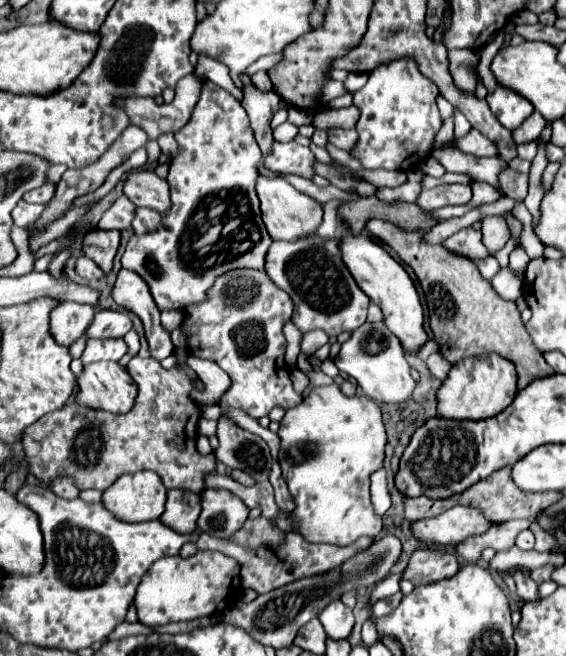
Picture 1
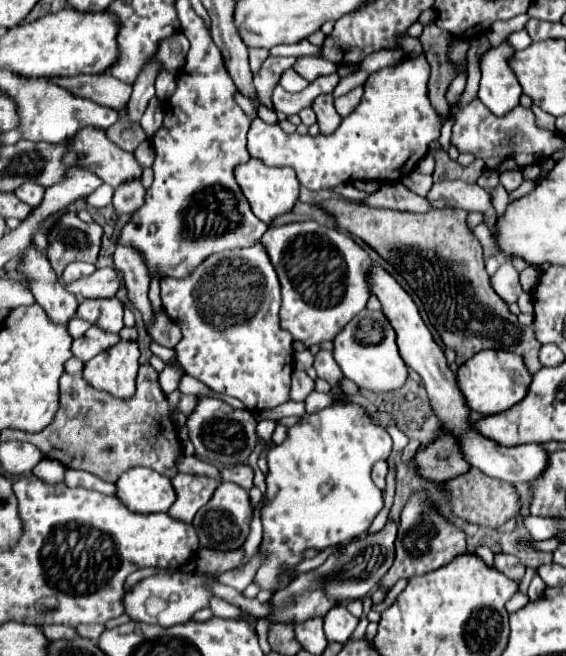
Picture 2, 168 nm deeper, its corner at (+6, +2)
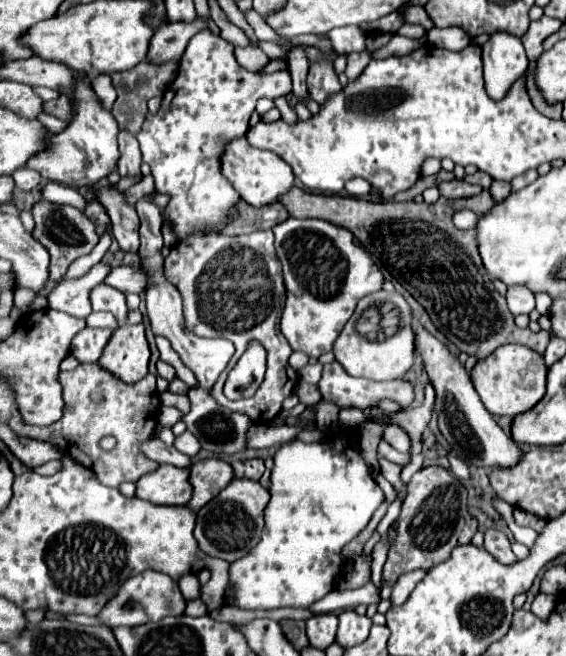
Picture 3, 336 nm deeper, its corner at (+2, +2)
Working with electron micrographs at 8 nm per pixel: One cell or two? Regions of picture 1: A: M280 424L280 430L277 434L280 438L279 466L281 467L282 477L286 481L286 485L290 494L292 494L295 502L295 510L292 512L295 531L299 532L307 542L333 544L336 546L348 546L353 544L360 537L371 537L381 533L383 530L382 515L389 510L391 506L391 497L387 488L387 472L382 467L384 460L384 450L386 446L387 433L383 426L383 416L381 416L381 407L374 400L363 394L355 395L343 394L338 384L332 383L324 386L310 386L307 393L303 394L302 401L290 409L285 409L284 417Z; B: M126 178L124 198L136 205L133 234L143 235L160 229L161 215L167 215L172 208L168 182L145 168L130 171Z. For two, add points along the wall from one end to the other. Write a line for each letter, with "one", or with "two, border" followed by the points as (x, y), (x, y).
A: two, border (381, 468), (378, 468), (369, 476), (368, 487), (372, 509), (380, 517)
B: two, border (136, 207), (148, 207), (161, 214)

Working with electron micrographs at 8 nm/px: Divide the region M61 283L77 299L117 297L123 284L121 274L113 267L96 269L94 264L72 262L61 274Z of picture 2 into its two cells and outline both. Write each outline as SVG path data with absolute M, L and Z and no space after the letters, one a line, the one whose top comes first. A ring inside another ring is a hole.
M72 262L69 266L66 266L64 273L61 274L61 283L63 285L69 285L71 282L78 280L79 278L84 278L85 276L90 276L97 269L94 264L87 262Z
M113 267L99 268L90 276L79 278L65 285L66 290L77 299L117 297L118 288L123 284L121 274Z

